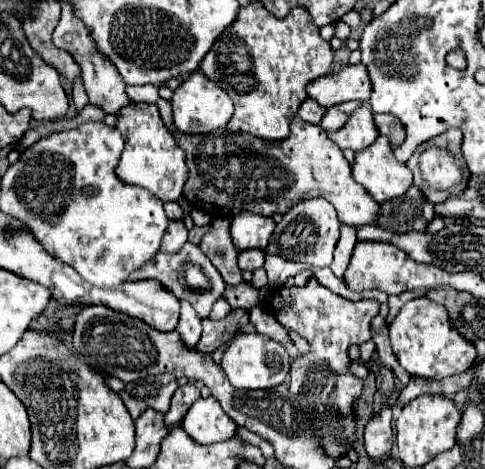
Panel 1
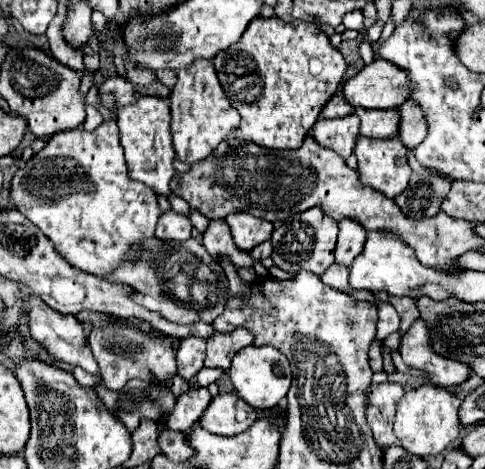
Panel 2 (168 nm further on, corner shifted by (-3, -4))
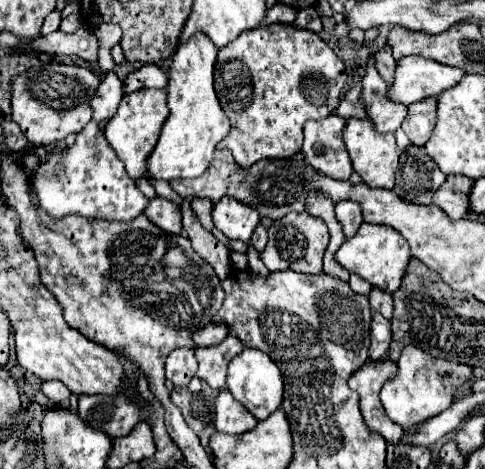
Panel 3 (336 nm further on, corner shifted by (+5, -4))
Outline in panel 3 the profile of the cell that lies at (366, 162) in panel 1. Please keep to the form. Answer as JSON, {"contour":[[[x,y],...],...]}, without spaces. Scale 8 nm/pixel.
{"contour":[[[352,118],[346,122],[346,128],[344,128],[344,144],[348,148],[354,170],[360,174],[360,178],[368,186],[386,188],[386,190],[394,188],[394,178],[396,178],[398,158],[400,158],[394,134],[376,134],[376,130],[368,118],[364,118],[364,120]]]}

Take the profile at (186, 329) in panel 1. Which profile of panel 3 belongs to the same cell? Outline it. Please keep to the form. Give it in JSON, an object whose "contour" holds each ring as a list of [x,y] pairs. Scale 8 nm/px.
{"contour":[[[178,348],[166,358],[166,380],[174,386],[188,386],[188,382],[196,376],[198,362],[194,356],[194,348]]]}

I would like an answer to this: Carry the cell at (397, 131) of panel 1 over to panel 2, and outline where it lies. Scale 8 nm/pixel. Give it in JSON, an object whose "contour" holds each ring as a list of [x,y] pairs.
{"contour":[[[406,100],[398,108],[398,112],[402,116],[398,138],[404,142],[404,146],[416,148],[424,140],[424,136],[428,134],[428,128],[424,124],[424,112],[420,112],[420,106],[412,100]]]}

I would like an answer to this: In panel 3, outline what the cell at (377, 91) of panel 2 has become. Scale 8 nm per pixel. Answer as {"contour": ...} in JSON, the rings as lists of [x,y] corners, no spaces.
{"contour":[[[404,56],[396,62],[394,82],[388,88],[388,100],[396,104],[412,104],[430,96],[436,96],[440,90],[450,88],[460,82],[466,72],[460,68],[448,68],[434,60],[420,56]]]}

